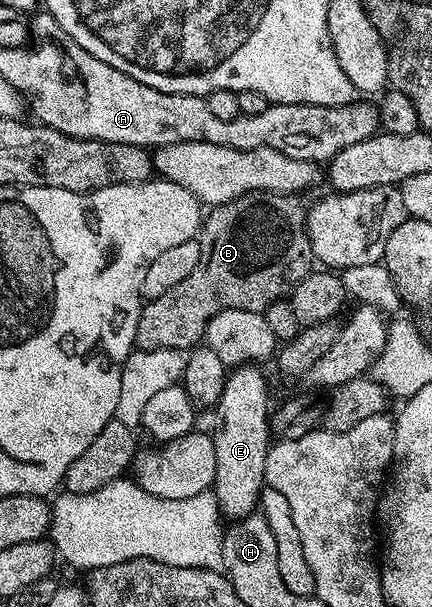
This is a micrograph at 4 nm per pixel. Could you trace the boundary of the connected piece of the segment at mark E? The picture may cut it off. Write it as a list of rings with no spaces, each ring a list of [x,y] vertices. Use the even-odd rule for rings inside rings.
[[[240,366],[228,375],[221,398],[213,405],[215,425],[209,428],[217,460],[213,495],[220,513],[231,522],[256,511],[259,493],[265,487],[265,458],[273,435],[268,428],[267,380],[257,368]]]

